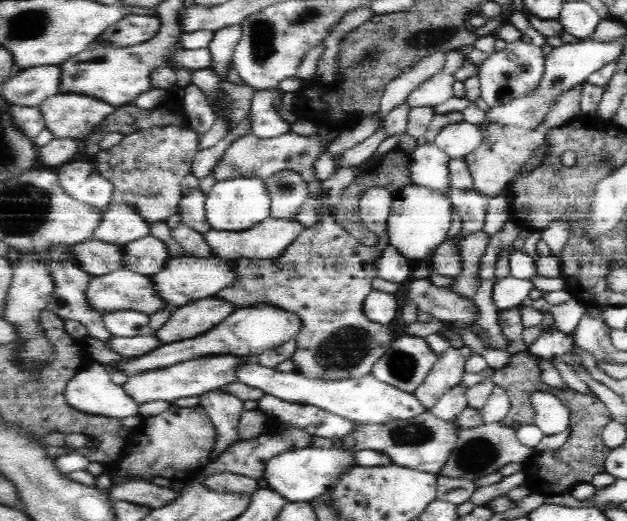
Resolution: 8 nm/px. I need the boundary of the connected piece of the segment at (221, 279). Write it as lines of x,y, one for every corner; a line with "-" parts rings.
181,256
169,258
167,264
163,264
163,268
149,278
155,287
155,294
175,309
199,299
213,297
219,290
235,284
235,271
231,270
231,260
218,256
206,259

